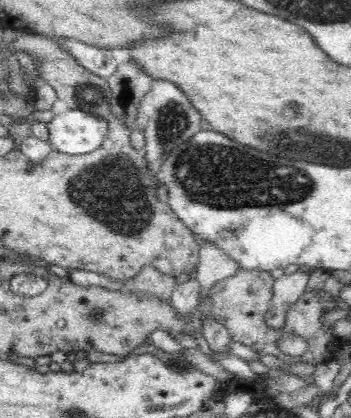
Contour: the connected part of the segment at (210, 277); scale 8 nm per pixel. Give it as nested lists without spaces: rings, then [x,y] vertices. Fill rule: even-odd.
[[[206,242],[199,244],[199,259],[196,273],[197,280],[201,285],[201,295],[206,295],[214,283],[227,276],[234,275],[240,267],[232,258],[228,257],[224,251],[218,247],[206,245]]]

